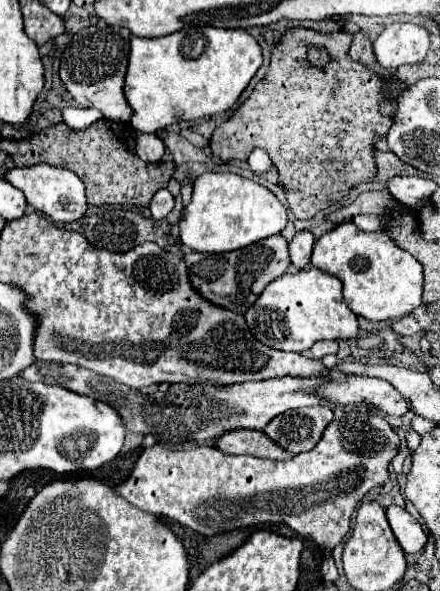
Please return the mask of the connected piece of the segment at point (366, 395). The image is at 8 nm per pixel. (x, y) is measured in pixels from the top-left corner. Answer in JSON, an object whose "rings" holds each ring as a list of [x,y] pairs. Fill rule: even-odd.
{"rings":[[[328,377],[328,383],[320,385],[320,393],[332,401],[334,407],[352,409],[364,401],[368,401],[374,409],[384,411],[390,417],[400,417],[408,411],[408,403],[388,381],[376,377]]]}

